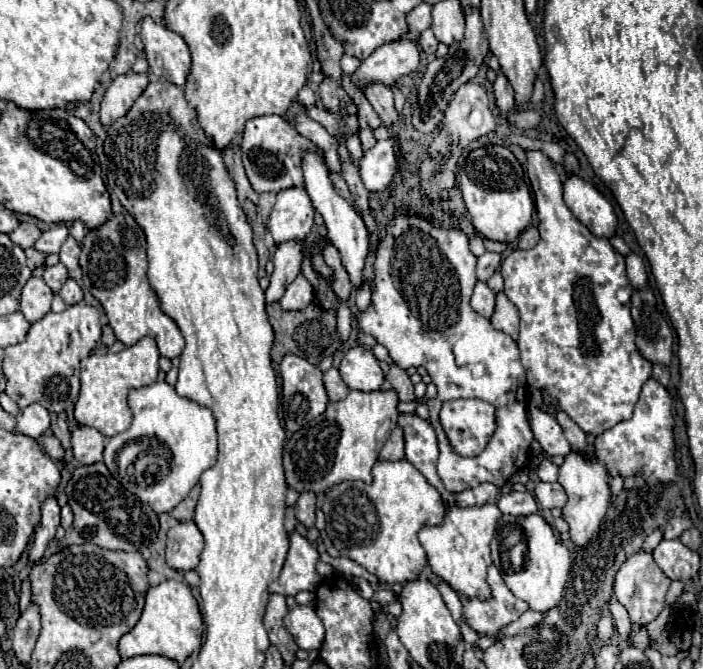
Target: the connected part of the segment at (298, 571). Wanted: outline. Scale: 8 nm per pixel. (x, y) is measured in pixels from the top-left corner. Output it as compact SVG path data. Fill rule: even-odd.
M297 530L289 532L289 540L291 548L287 560L279 578L269 584L269 592L279 592L283 596L295 596L299 590L313 592L321 580L315 568L319 562L319 552Z

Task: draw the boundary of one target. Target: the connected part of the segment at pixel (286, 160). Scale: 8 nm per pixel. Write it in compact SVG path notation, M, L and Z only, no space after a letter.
M257 116L247 120L241 154L247 178L255 192L281 192L291 186L303 186L303 172L299 170L299 152L303 148L313 148L293 126L289 126L281 116Z

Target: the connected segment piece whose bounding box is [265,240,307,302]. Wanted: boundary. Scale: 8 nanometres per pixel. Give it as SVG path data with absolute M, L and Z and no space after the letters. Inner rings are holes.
M287 240L281 242L273 254L273 264L275 264L275 272L271 274L271 284L265 292L267 302L277 302L287 284L291 284L295 280L295 276L301 272L301 262L307 254L307 244L303 240Z

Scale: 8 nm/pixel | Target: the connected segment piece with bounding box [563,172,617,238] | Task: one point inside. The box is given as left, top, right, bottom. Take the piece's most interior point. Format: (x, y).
(590, 206)

